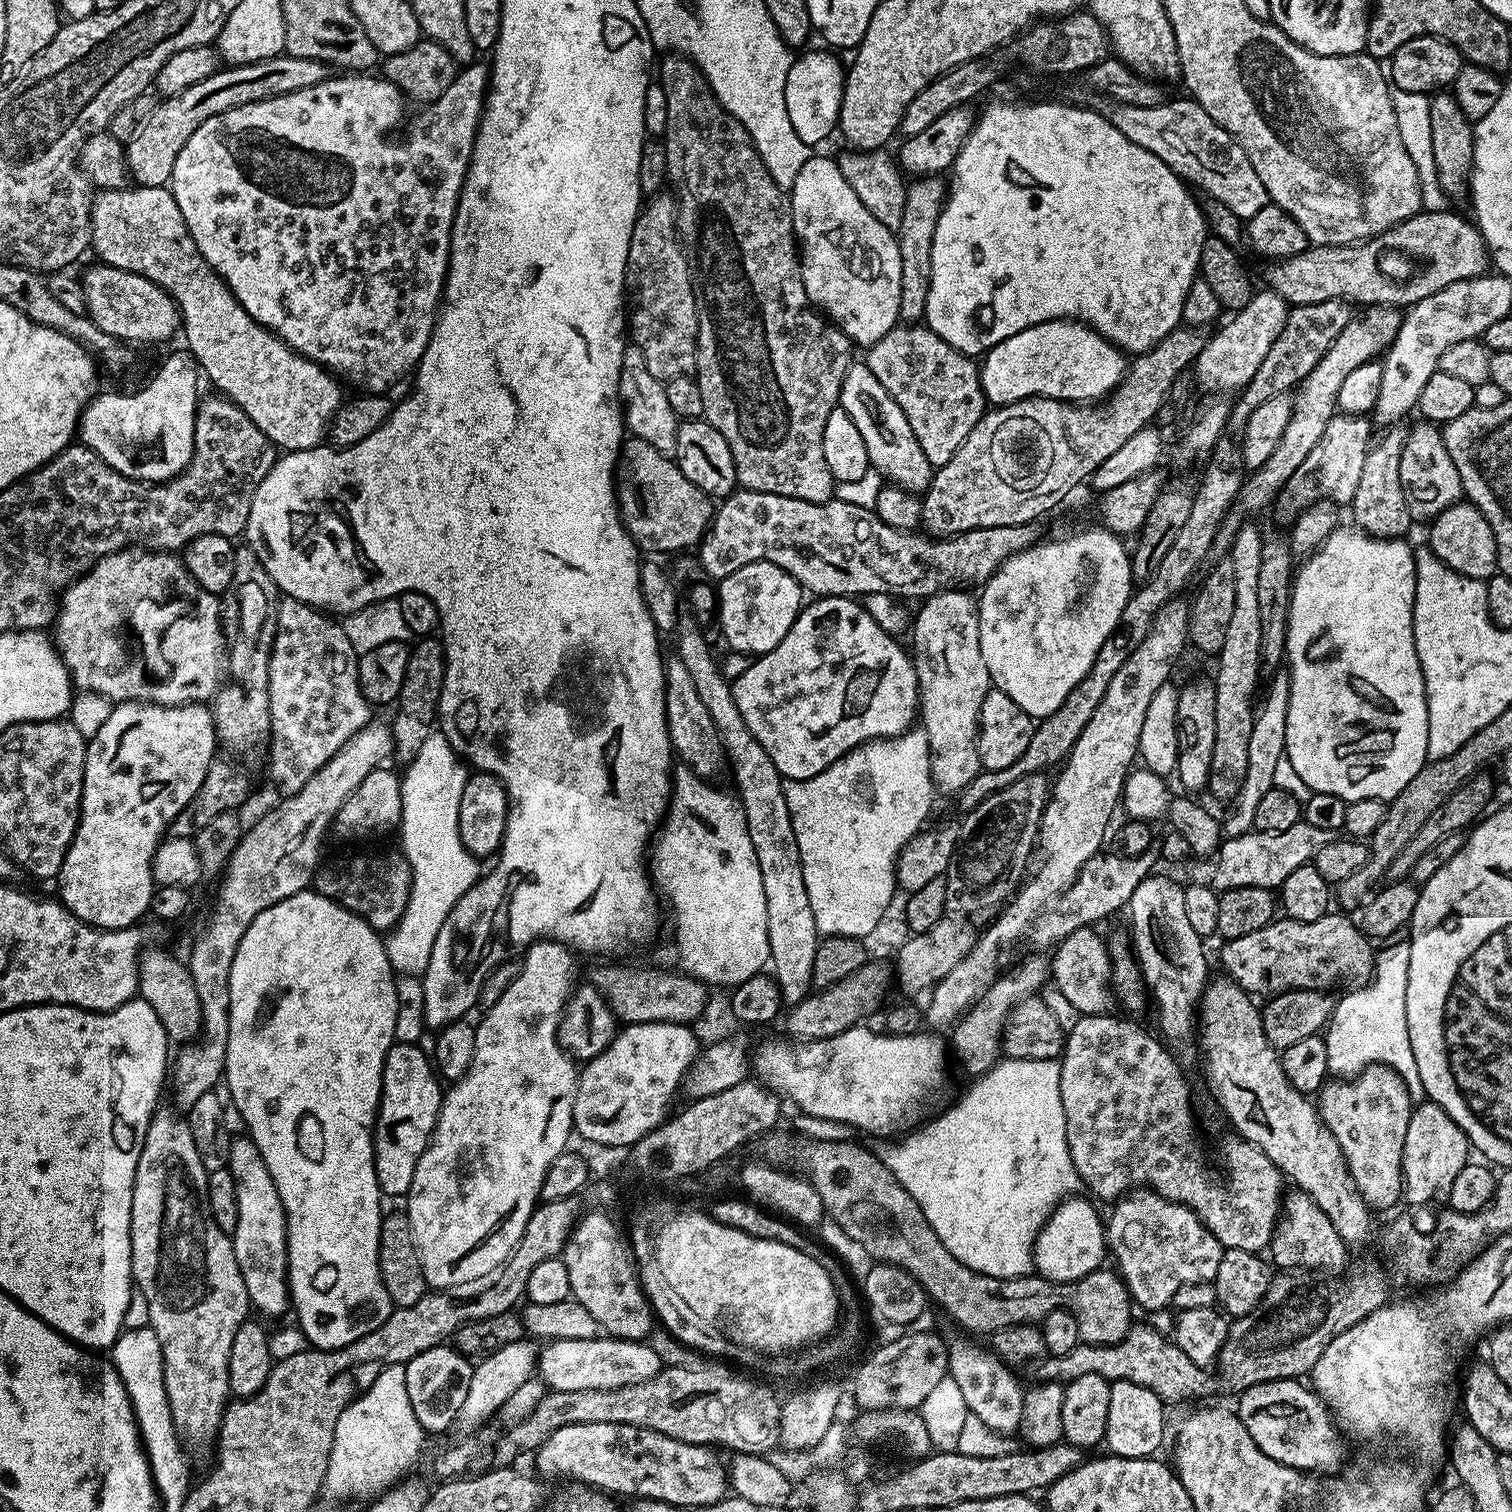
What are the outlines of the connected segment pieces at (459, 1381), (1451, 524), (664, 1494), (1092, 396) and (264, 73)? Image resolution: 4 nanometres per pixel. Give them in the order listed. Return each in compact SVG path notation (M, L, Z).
M441 1346L418 1354L404 1365L404 1369L406 1370L406 1394L410 1394L410 1406L414 1406L414 1418L418 1418L425 1433L444 1432L448 1427L453 1427L457 1423L459 1410L462 1408L462 1402L465 1401L467 1390L470 1387L473 1365L469 1357L463 1352L457 1352L455 1347Z
M1457 502L1451 504L1446 510L1442 510L1442 514L1438 514L1435 520L1431 521L1428 532L1427 547L1431 548L1439 563L1450 566L1452 572L1457 572L1459 576L1466 578L1474 578L1475 580L1487 581L1491 576L1497 575L1498 572L1498 550L1496 549L1496 539L1494 538L1494 530L1490 530L1490 522L1486 522L1486 518L1482 514L1482 510L1478 510L1470 502Z
M586 1422L554 1430L536 1449L534 1459L535 1471L541 1477L569 1476L617 1497L661 1500L687 1510L690 1506L717 1504L729 1491L728 1472L712 1452L715 1451L711 1447L682 1442L652 1428L618 1422Z
M1061 318L1030 326L998 342L984 353L979 369L985 401L999 406L1031 396L1096 402L1107 397L1116 387L1125 364L1125 353L1095 328L1089 328L1079 320Z
M281 54L274 58L266 58L253 64L237 64L221 67L210 78L202 82L194 82L194 86L186 86L182 94L165 96L155 105L150 118L134 134L134 138L126 145L126 159L131 179L141 188L162 188L171 181L174 162L178 158L178 150L186 146L190 134L206 122L206 118L214 118L231 108L246 106L250 102L269 100L282 94L290 94L294 90L306 90L306 86L318 86L318 82L329 79L329 65L318 62L314 58L294 58Z

